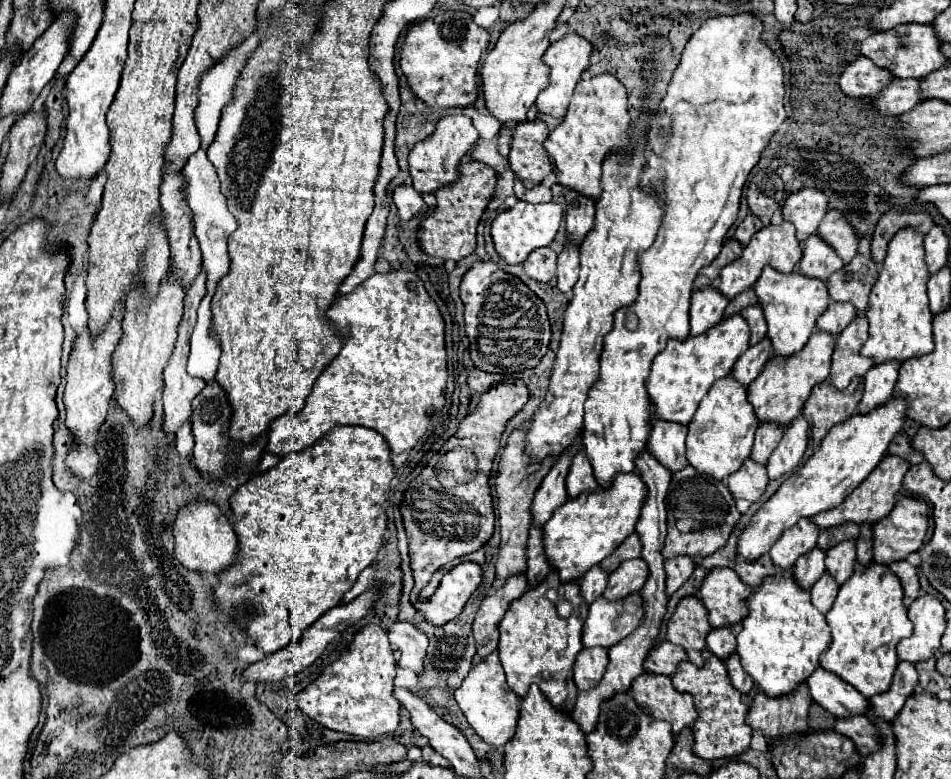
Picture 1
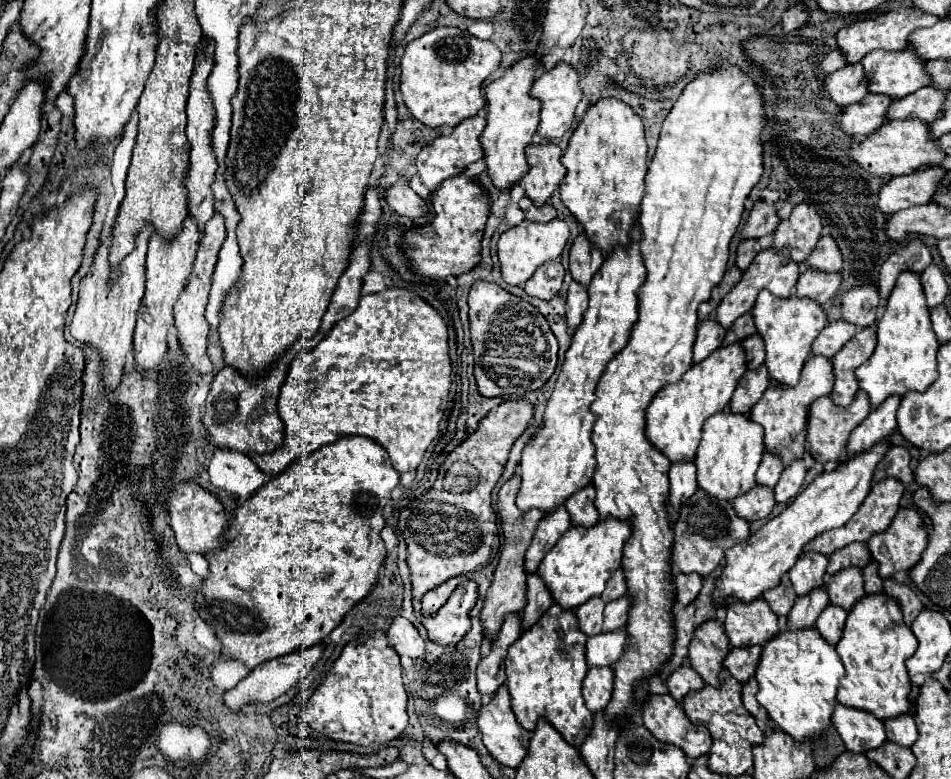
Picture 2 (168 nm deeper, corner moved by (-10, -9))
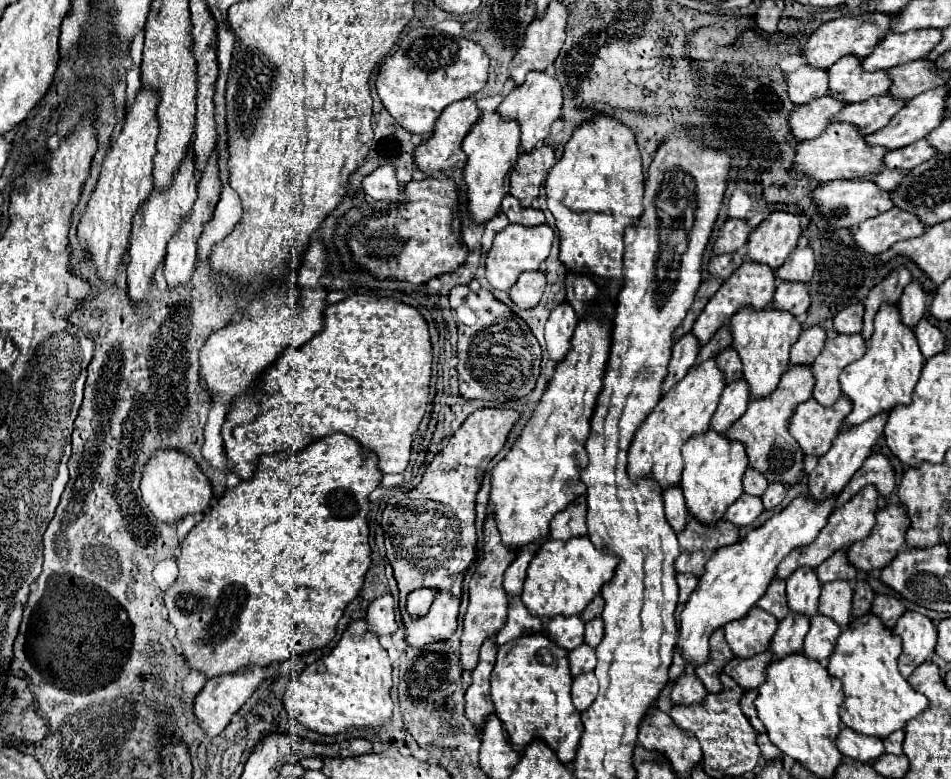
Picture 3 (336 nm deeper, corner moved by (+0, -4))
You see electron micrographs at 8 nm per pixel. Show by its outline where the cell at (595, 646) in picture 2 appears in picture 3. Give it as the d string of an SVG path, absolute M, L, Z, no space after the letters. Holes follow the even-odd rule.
M581 644L569 654L569 672L571 676L577 676L579 672L591 672L595 670L595 662L595 650L587 644Z

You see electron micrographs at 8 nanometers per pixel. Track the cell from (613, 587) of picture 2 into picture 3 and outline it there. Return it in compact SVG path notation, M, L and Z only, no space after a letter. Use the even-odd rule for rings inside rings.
M595 596L593 602L583 610L581 618L583 618L583 622L589 622L589 620L601 616L601 612L603 612L603 598L601 596Z

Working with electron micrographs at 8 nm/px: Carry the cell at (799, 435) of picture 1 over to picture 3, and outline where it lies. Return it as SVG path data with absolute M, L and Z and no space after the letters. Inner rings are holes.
M769 484L769 488L767 488L765 494L761 496L761 502L763 502L765 510L775 508L775 506L785 498L785 492L787 492L787 488L785 488L783 484Z

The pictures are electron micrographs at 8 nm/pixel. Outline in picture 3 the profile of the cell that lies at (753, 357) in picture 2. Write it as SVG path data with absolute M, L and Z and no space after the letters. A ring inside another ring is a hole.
M725 348L715 358L715 362L717 362L717 368L725 376L725 384L731 384L731 382L741 378L741 360L739 360L739 356L737 356L737 352L733 348Z

